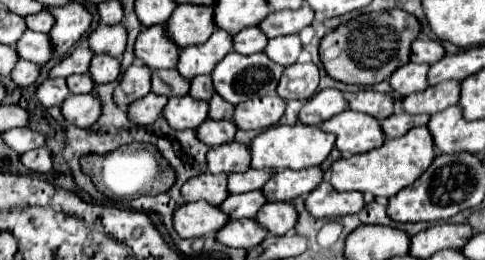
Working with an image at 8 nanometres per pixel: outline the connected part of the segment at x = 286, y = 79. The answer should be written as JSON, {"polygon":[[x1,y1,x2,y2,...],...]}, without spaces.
{"polygon":[[295,63,283,71,277,93,281,99,311,99,317,93,319,69,315,63]]}

